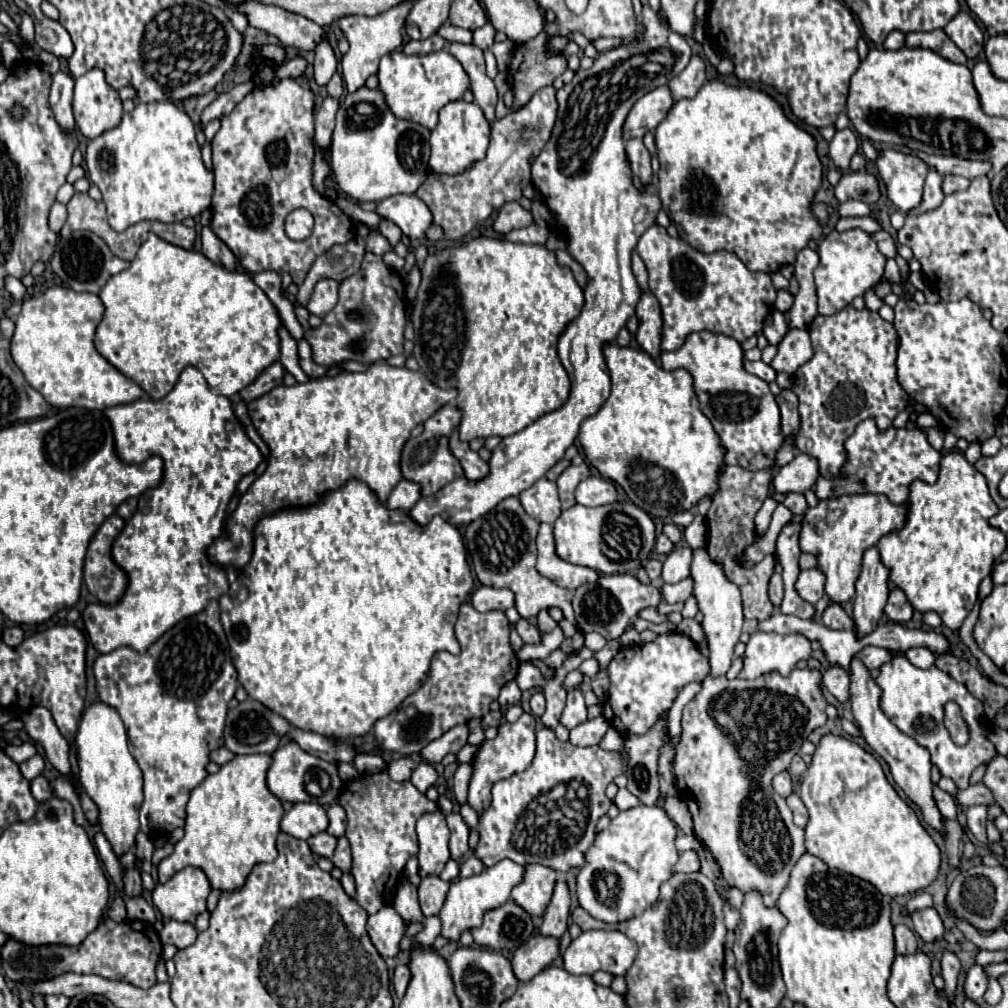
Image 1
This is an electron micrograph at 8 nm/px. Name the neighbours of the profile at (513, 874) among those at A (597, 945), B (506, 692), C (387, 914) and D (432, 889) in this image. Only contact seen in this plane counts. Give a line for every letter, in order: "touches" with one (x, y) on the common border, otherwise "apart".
A: apart
B: apart
C: apart
D: touches (445, 899)

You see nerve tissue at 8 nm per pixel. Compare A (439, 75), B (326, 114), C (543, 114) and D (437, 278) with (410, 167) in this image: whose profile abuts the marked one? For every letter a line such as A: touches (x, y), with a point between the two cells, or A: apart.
A: touches (397, 115)
B: touches (334, 125)
C: touches (422, 182)
D: apart

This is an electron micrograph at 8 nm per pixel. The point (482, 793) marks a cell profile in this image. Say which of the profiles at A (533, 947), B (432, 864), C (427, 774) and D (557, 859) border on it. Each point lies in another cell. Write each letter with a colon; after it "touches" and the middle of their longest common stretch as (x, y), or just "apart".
A: apart
B: apart
C: apart
D: touches (512, 774)

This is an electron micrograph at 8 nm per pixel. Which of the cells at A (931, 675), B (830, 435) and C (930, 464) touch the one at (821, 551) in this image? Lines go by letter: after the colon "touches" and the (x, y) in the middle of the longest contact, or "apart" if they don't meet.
A: apart
B: apart
C: touches (865, 492)

